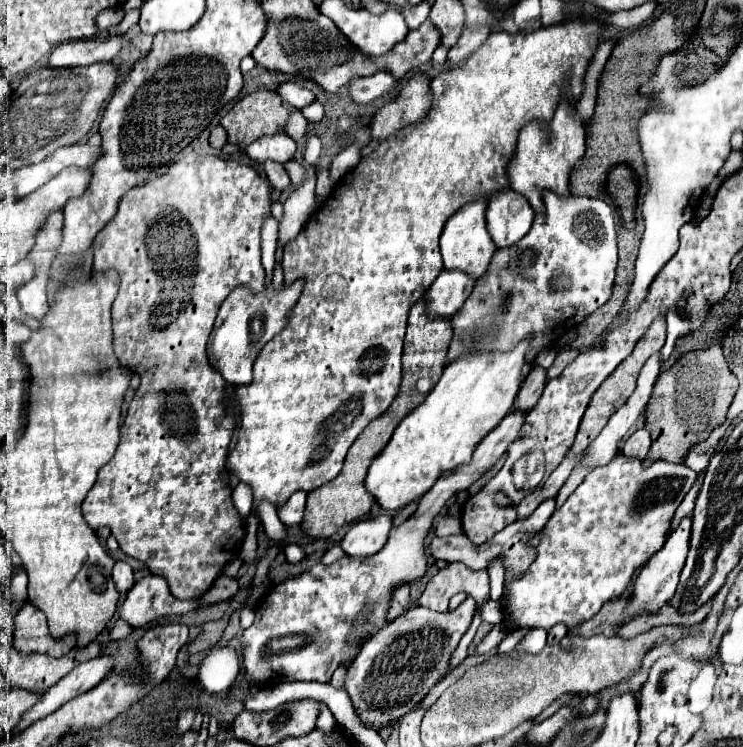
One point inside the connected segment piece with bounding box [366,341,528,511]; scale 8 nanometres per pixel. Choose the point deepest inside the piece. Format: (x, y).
(474, 393)

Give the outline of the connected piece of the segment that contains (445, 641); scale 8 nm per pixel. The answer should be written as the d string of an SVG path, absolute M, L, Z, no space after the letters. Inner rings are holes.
M472 597L458 609L444 613L414 607L406 617L390 621L362 645L362 651L346 671L344 689L366 727L374 731L388 729L422 703L428 691L448 673L452 651L456 651L462 635L470 627L474 613L476 601Z

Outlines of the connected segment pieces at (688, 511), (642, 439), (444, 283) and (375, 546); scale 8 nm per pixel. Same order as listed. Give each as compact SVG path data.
M703 480L697 481L691 490L687 493L686 497L683 499L682 503L676 510L669 532L674 531L684 517L693 516L694 503L702 485Z
M636 429L636 433L632 433L632 437L624 443L622 453L626 457L636 457L636 459L646 459L651 446L651 438L646 429Z
M442 271L426 291L426 315L452 317L472 293L474 279L462 271Z
M376 515L352 525L352 529L342 539L342 551L350 557L370 557L376 555L388 539L392 529L390 515Z

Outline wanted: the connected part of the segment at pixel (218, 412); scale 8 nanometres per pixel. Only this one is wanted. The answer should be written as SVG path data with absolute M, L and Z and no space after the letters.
M184 155L180 161L174 161L168 171L146 185L130 189L120 205L118 213L106 227L96 235L94 239L94 271L102 269L116 269L120 275L120 291L118 297L112 305L112 323L114 323L114 351L116 357L122 365L130 365L138 375L140 375L140 387L128 407L128 415L120 427L120 443L114 453L114 457L98 471L98 479L94 487L88 491L84 503L82 503L82 513L92 529L98 527L110 527L112 535L118 539L120 549L134 559L140 559L148 565L148 569L154 575L162 575L168 579L170 591L176 599L192 599L192 597L202 597L212 583L220 577L220 571L238 557L244 535L246 535L246 525L244 519L240 519L238 511L234 509L232 503L232 485L230 485L230 473L226 469L226 457L230 451L234 427L236 427L236 417L230 407L230 399L224 399L224 389L226 381L220 373L214 373L210 369L210 361L206 355L206 341L212 331L216 313L224 299L230 295L230 291L238 285L246 285L252 293L260 293L264 289L264 267L260 263L262 251L260 251L260 229L264 219L270 215L270 183L258 175L258 171L250 165L244 165L240 161L232 159L222 159L218 155Z

